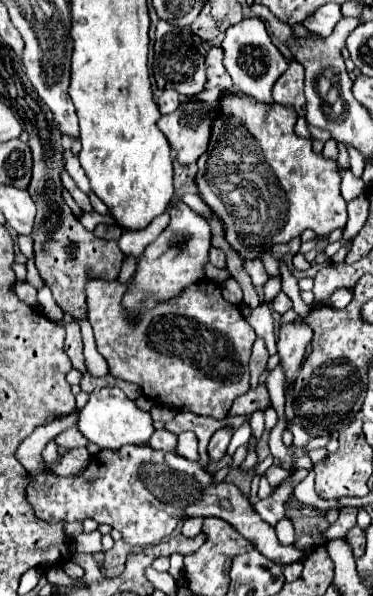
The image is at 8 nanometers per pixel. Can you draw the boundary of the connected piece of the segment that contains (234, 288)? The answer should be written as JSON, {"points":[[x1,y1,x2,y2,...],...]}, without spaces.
{"points":[[229,278,221,286,222,296,231,304,240,304,242,302,243,293,240,285,234,278]]}

